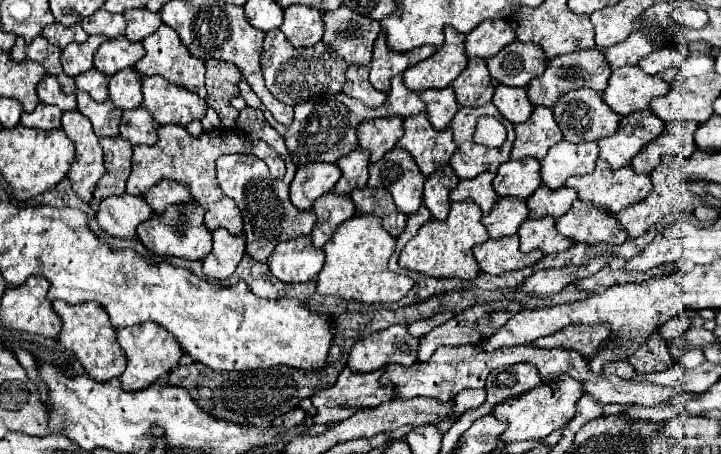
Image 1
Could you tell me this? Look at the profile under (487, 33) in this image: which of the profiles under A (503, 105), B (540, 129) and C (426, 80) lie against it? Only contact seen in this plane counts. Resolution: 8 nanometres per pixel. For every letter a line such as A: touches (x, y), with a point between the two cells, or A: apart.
A: apart
B: apart
C: touches (465, 48)

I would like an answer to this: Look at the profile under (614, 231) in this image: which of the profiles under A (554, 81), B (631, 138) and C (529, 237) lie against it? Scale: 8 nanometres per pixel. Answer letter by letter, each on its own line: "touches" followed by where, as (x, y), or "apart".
A: apart
B: apart
C: touches (561, 233)

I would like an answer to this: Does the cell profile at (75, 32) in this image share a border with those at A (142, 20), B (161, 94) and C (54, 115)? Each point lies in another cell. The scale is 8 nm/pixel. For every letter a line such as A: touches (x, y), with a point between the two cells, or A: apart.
A: apart
B: apart
C: apart

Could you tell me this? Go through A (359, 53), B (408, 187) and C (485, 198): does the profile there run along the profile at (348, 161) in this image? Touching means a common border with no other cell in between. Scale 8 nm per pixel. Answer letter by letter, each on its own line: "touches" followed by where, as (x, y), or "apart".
A: apart
B: touches (368, 174)
C: apart

